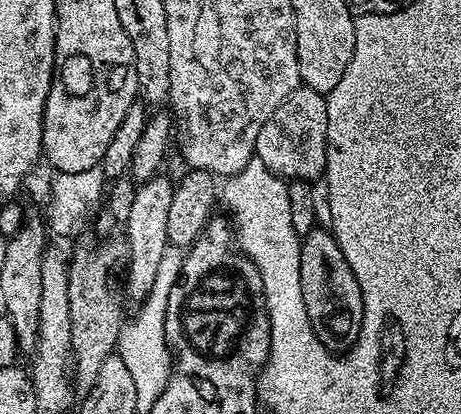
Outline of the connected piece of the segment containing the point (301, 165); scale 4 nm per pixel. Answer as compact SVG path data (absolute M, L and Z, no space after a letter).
M299 85L284 101L280 109L264 121L260 137L256 137L254 154L273 175L283 181L313 181L326 169L328 141L328 105L326 96Z

